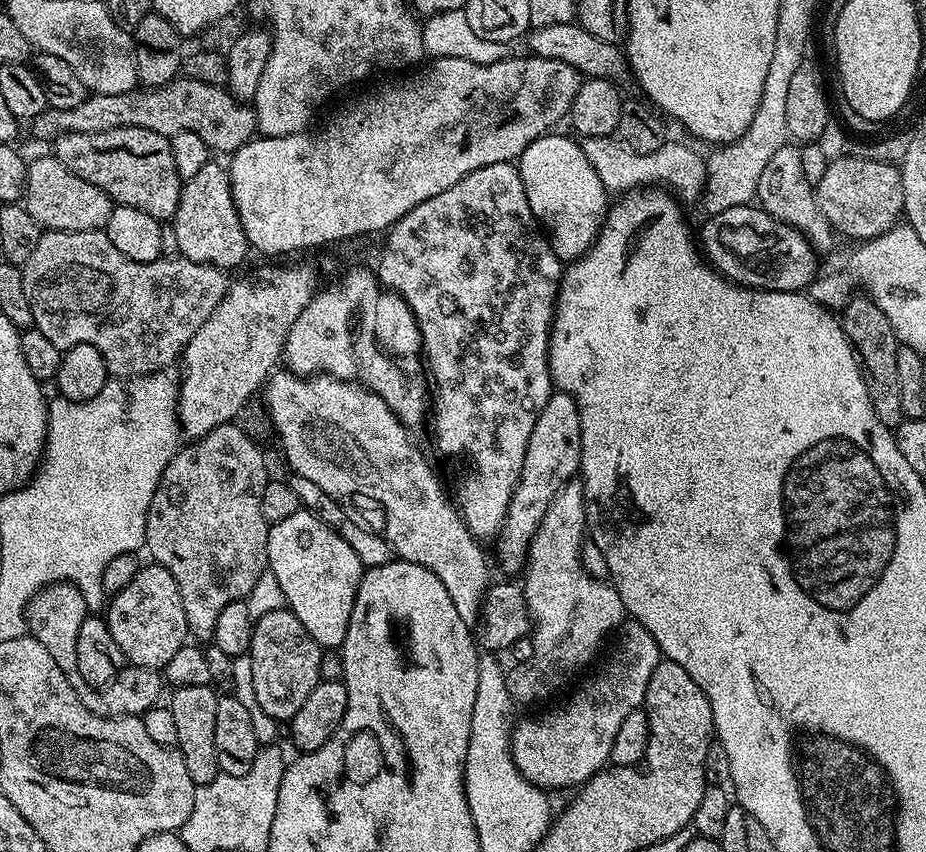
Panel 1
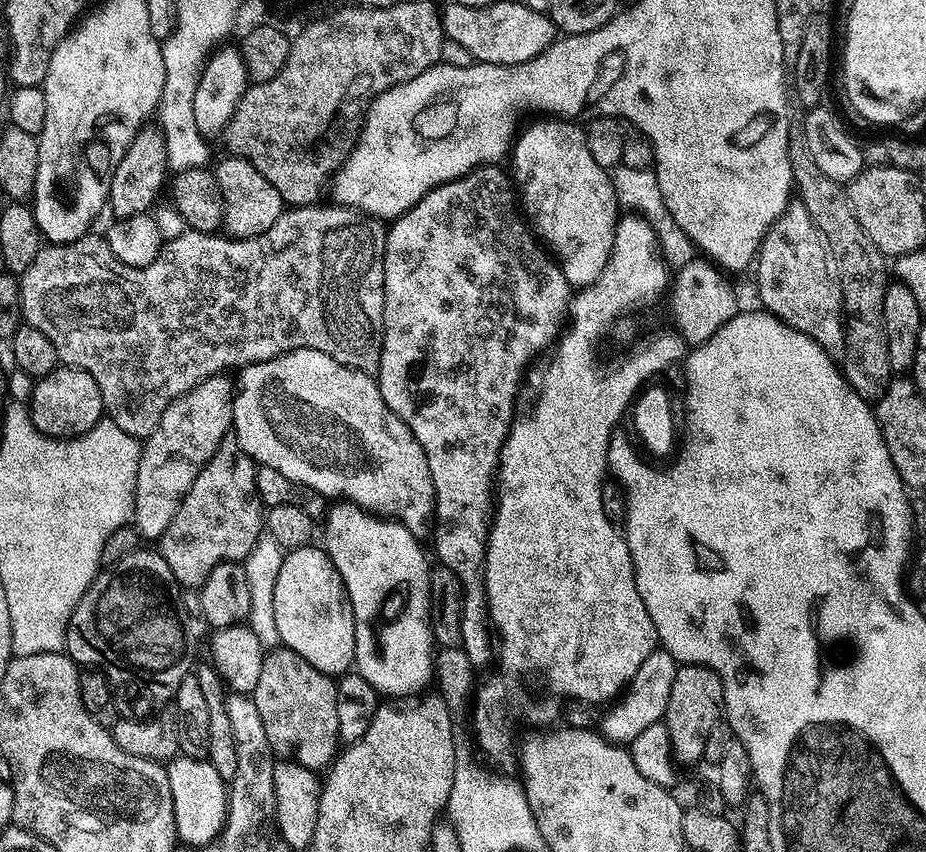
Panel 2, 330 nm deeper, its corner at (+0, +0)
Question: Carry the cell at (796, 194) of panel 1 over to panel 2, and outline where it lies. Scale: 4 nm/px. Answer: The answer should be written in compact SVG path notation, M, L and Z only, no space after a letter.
M799 202L791 203L783 216L769 229L760 243L760 251L754 261L756 272L756 292L760 295L763 311L770 312L783 320L794 330L817 340L829 354L844 351L844 303L840 278L836 275L833 253L824 242L824 235L818 230L814 218Z

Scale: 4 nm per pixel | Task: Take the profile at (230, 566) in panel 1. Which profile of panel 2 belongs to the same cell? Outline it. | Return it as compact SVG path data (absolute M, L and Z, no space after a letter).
M225 438L218 450L208 459L204 469L194 478L190 490L184 495L184 500L178 506L178 514L166 526L160 535L158 551L163 556L166 566L174 574L174 578L183 589L199 589L204 579L218 566L227 560L242 562L254 550L258 538L266 528L266 512L256 497L256 469L258 465L242 450L242 446L234 438Z

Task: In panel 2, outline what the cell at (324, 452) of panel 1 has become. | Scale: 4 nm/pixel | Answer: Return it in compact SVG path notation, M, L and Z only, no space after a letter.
M299 348L273 360L245 364L238 376L240 381L235 381L232 398L231 431L259 467L278 470L301 488L312 488L325 498L343 498L360 508L395 518L417 538L429 531L436 495L428 459L402 418L388 409L379 383L369 373L342 366L322 350Z

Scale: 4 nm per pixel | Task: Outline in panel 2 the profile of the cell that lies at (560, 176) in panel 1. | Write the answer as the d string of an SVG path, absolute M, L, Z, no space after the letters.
M536 119L540 120L515 137L510 152L514 184L535 235L550 249L568 285L579 290L596 281L612 253L618 219L616 191L611 175L594 162L579 123Z

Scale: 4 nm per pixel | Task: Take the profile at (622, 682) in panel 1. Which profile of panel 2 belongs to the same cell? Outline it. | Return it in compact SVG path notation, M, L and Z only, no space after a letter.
M657 650L650 654L650 658L646 658L646 662L642 662L642 666L638 666L638 674L634 674L632 683L628 685L626 691L611 705L609 712L603 713L602 719L599 721L598 728L602 735L613 744L621 746L631 745L634 738L638 738L638 734L642 734L642 730L646 730L646 726L654 726L661 723L666 714L666 706L670 702L670 690L674 686L674 674L677 670L677 662L669 652Z

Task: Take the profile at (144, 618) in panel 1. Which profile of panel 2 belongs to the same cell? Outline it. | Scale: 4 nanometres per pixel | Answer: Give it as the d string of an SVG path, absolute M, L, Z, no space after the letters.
M159 551L131 552L122 562L96 573L92 585L82 594L66 630L64 647L80 666L91 666L104 673L112 686L113 705L123 719L143 720L163 709L175 697L182 678L193 671L192 644L180 617L182 587L166 566Z

